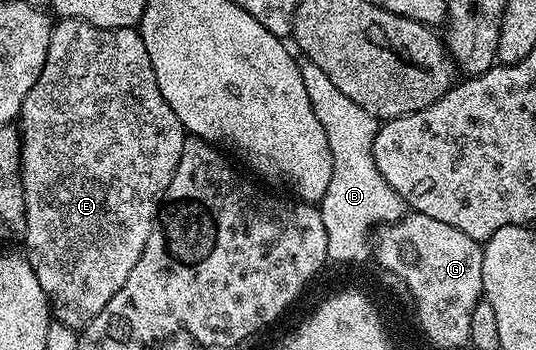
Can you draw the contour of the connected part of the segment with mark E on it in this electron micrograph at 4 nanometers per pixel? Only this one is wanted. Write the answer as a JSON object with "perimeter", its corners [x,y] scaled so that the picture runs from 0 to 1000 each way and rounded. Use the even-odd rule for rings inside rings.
{"perimeter":[[[140,49],[114,51],[95,80],[82,203],[75,203],[75,226],[60,237],[60,260],[52,260],[45,283],[39,346],[41,531],[49,591],[45,723],[60,774],[67,774],[67,797],[75,797],[75,820],[82,820],[82,843],[93,857],[106,926],[151,946],[164,923],[172,923],[172,911],[179,911],[179,900],[187,900],[187,889],[194,889],[194,877],[201,877],[201,854],[209,854],[209,843],[216,843],[216,831],[231,820],[239,786],[246,786],[246,763],[254,763],[254,740],[269,729],[269,700],[276,694],[276,671],[284,671],[287,637],[295,626],[295,589],[302,583],[302,563],[313,546],[313,523],[321,523],[321,500],[328,500],[328,471],[336,466],[336,443],[343,431],[351,383],[340,366],[328,317],[321,317],[306,271],[299,271],[299,237],[291,237],[291,203],[284,203],[284,169],[276,169],[276,134],[269,134],[263,91],[256,80],[179,77]]]}

